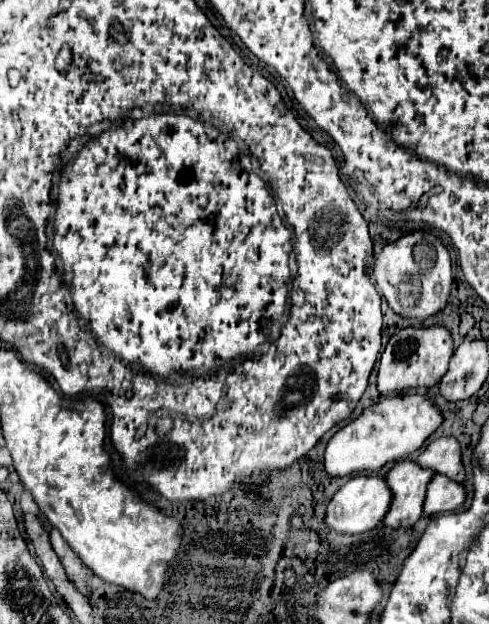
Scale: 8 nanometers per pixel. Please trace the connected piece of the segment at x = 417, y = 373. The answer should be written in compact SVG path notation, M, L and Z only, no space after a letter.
M442 325L398 329L390 337L390 341L382 353L382 363L380 363L380 371L378 371L380 393L388 395L394 391L436 385L442 379L442 375L448 371L448 361L450 361L452 353L454 353L452 335Z

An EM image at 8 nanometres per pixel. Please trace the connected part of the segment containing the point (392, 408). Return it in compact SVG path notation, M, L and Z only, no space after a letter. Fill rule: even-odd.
M400 395L382 397L378 403L362 411L360 417L342 427L326 445L326 471L332 477L352 475L352 473L374 473L390 461L404 459L418 451L424 441L442 425L444 417L438 405L434 405L424 395Z

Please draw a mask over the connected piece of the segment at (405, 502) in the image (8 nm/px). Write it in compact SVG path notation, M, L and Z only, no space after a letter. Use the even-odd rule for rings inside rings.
M404 459L390 469L386 481L394 499L388 515L384 517L388 527L410 527L420 519L426 487L434 475L434 469L424 469L412 459Z

